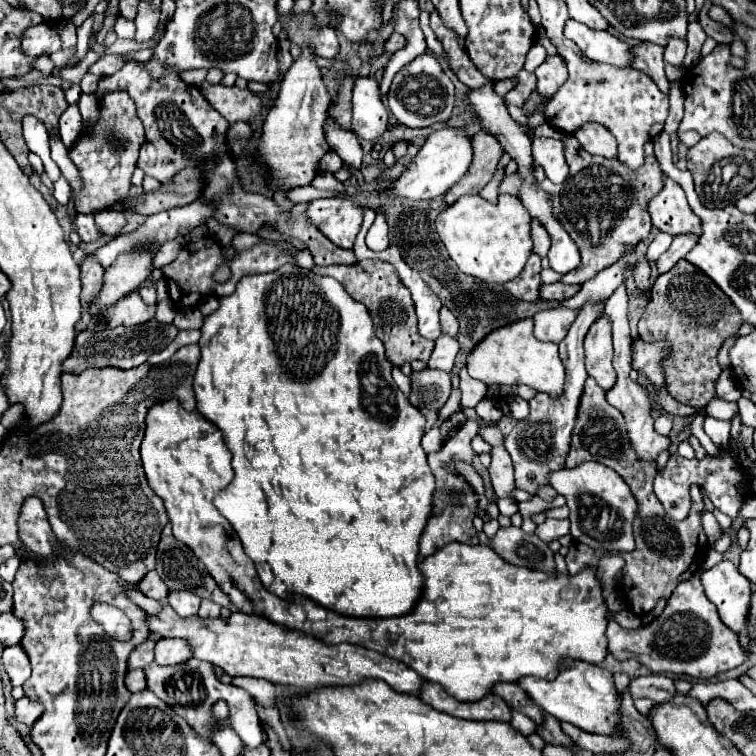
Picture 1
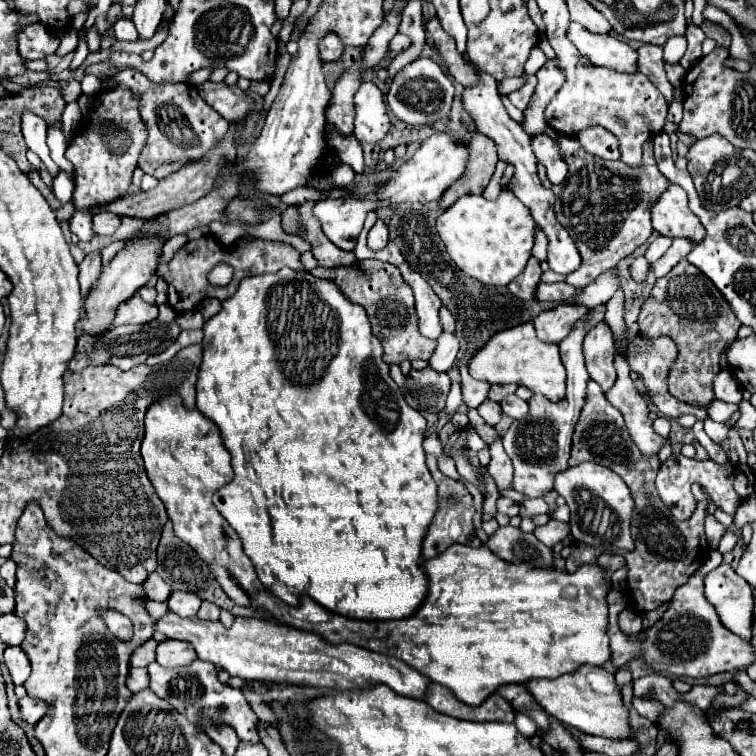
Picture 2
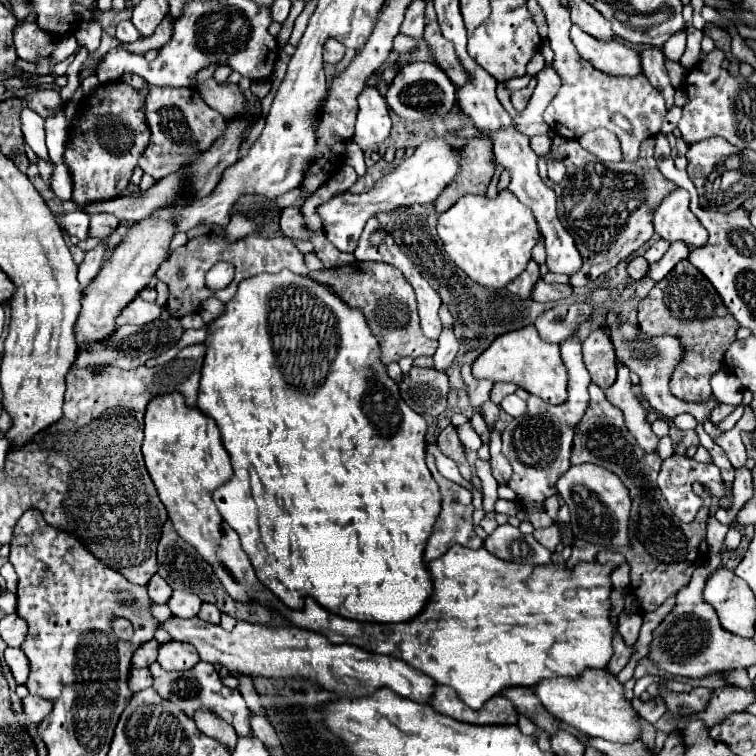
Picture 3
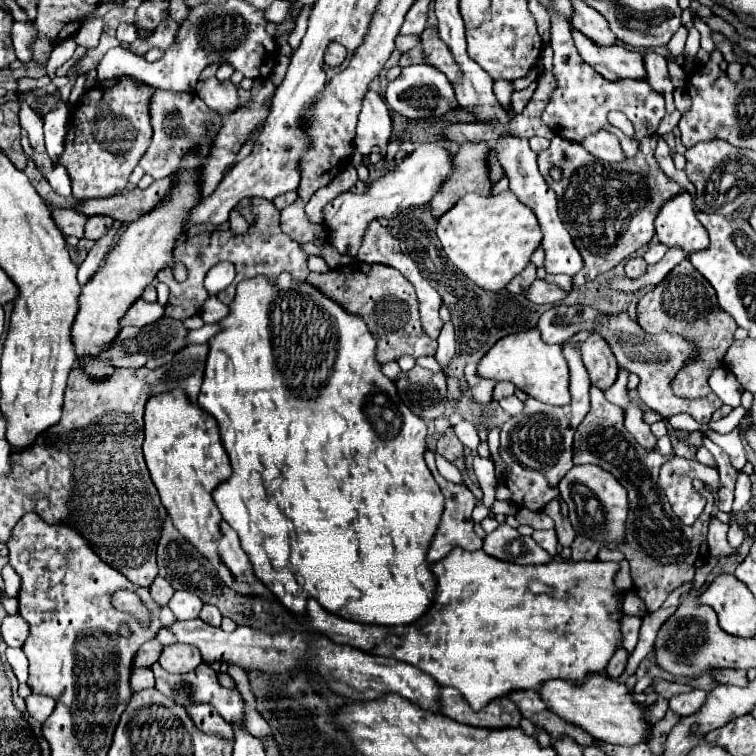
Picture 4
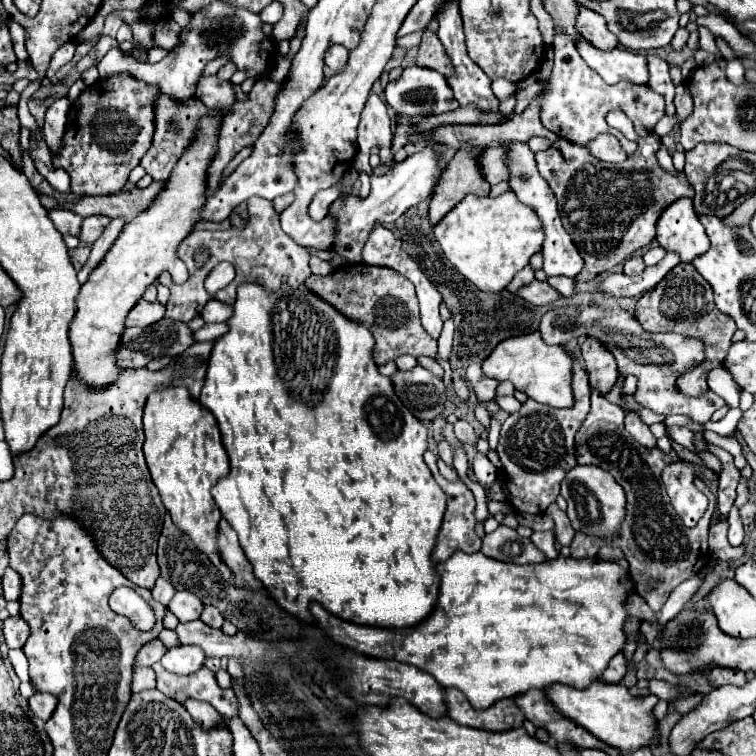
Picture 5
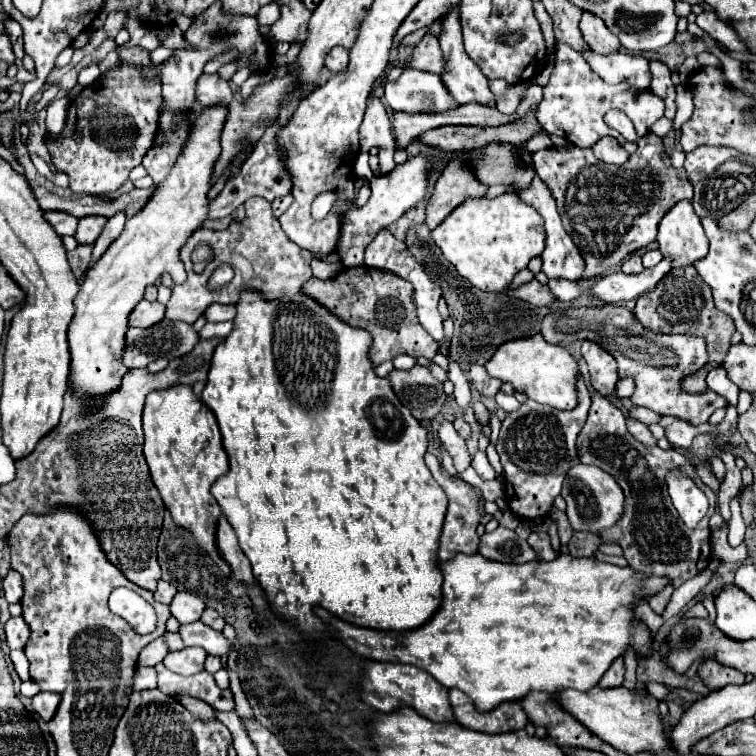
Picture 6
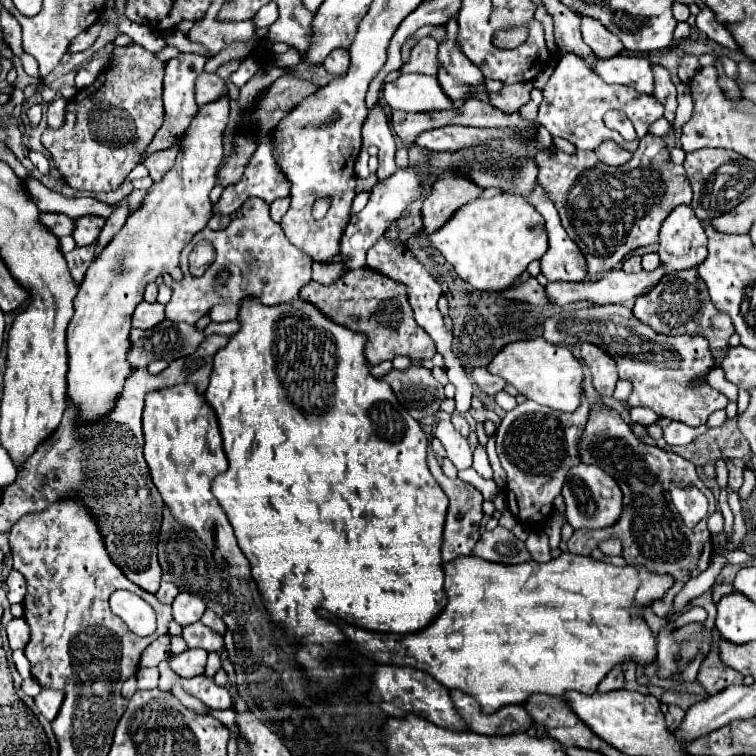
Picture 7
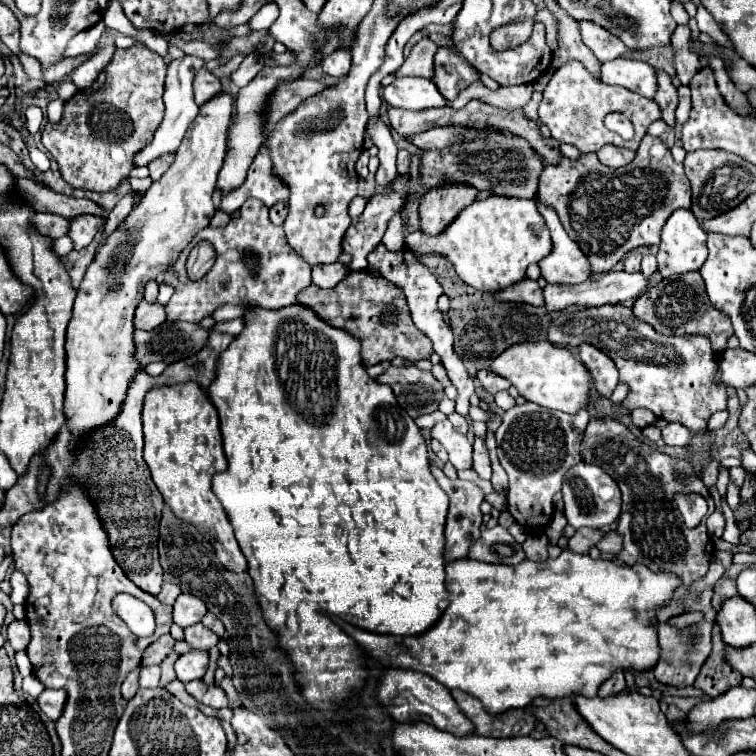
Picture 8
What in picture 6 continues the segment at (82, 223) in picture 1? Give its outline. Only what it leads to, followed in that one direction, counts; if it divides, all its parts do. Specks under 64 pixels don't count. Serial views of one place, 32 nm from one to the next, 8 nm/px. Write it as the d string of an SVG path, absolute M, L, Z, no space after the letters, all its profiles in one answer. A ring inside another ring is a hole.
M46 212L44 218L54 226L54 230L56 230L60 236L76 234L76 224L80 222L80 218L68 216L68 212Z

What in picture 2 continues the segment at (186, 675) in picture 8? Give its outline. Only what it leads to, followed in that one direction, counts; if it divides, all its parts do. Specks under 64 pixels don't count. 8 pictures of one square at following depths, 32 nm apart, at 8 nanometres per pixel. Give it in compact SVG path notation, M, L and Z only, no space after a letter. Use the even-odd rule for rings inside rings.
M162 640L156 648L156 662L164 668L188 666L196 658L192 644L182 640Z

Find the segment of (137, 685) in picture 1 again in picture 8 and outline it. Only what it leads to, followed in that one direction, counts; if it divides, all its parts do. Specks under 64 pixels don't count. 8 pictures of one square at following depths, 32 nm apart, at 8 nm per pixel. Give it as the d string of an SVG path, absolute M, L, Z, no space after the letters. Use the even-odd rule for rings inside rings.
M158 666L142 667L140 672L140 686L142 686L142 688L159 687L160 668L158 668Z

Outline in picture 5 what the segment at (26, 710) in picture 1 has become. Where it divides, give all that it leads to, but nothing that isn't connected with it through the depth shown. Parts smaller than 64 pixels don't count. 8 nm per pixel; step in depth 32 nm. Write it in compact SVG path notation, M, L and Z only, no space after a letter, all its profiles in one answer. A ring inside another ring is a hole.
M34 694L34 696L30 696L28 698L28 708L30 708L30 712L36 716L36 718L40 718L40 720L48 720L50 716L52 716L52 712L54 712L54 708L56 708L56 696L52 696L52 694Z

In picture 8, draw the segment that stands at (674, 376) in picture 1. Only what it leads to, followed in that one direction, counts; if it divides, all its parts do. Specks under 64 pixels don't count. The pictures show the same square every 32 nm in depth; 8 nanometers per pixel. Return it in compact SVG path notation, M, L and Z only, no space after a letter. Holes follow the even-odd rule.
M688 272L686 276L674 276L668 280L662 278L656 286L652 286L648 292L644 292L642 296L636 298L632 310L634 310L636 318L644 320L646 324L650 324L660 334L702 334L702 336L708 336L712 342L714 354L720 356L726 350L728 338L734 334L732 322L728 320L728 316L724 316L722 312L712 308L708 294L704 292L702 282L704 280L698 272ZM700 284L702 284L702 298L700 298L700 292L696 288ZM700 300L702 300L702 306L700 306Z

